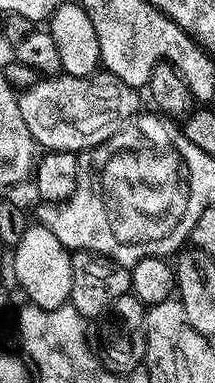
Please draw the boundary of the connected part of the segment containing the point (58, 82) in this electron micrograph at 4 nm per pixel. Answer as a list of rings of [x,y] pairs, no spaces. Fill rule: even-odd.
[[[99,71],[93,77],[43,76],[32,88],[18,93],[18,102],[28,131],[43,150],[79,154],[116,135],[116,131],[139,112],[140,106],[134,97],[137,97],[135,90],[129,85],[110,73]]]

